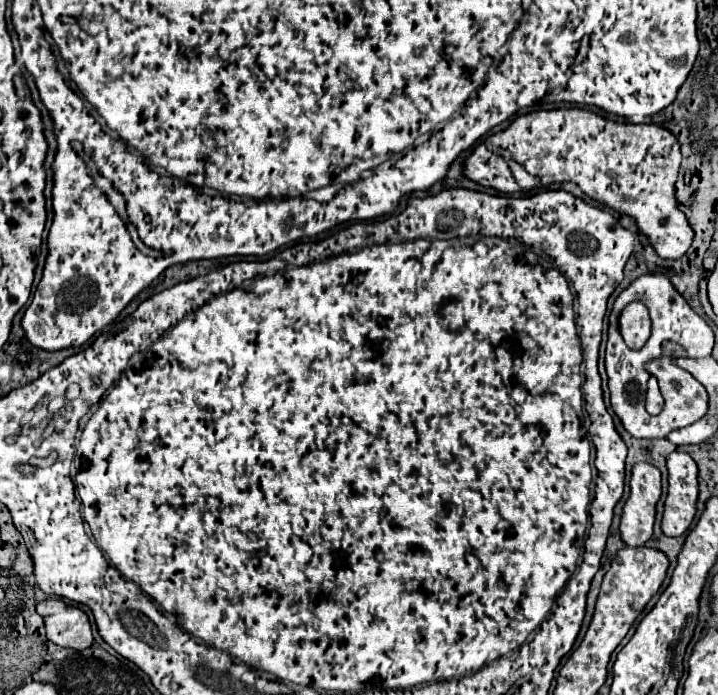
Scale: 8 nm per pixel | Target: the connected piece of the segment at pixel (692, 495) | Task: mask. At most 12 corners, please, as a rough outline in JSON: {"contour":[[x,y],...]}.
{"contour":[[668,457],[662,531],[678,537],[694,521],[698,467]]}

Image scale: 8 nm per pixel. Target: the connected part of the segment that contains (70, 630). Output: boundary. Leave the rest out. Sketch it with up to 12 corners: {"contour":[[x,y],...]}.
{"contour":[[80,607],[50,615],[46,637],[82,651],[94,643],[88,615]]}

